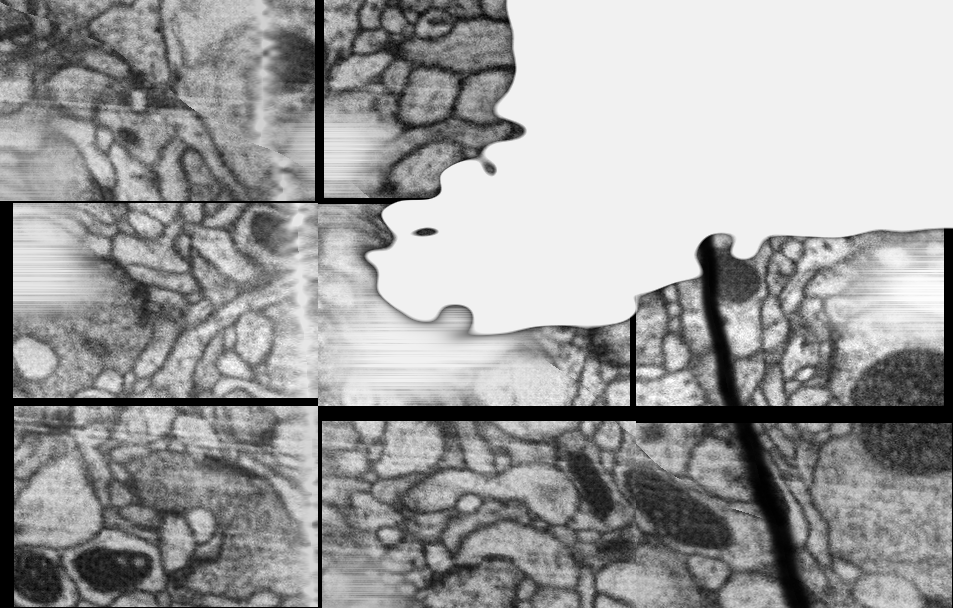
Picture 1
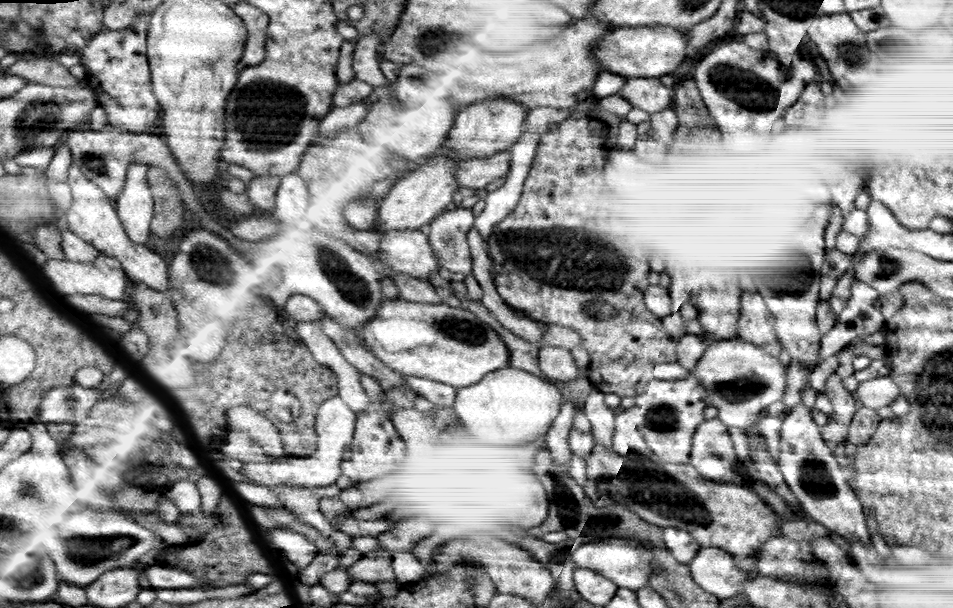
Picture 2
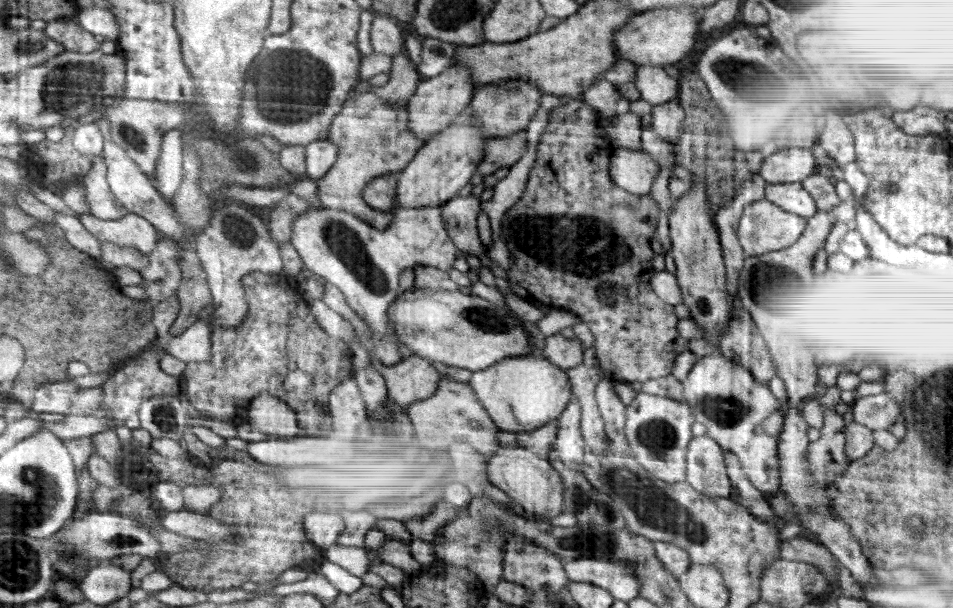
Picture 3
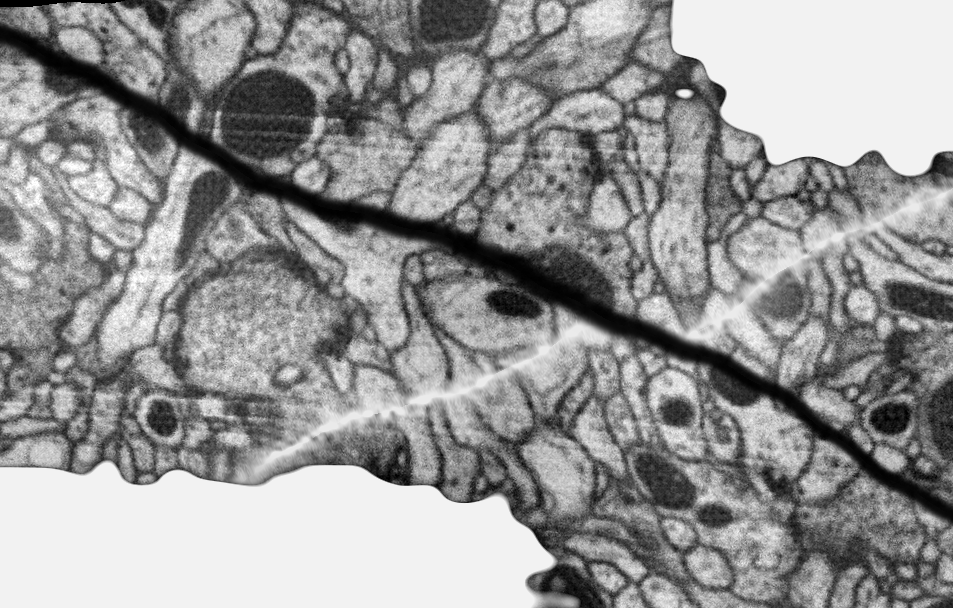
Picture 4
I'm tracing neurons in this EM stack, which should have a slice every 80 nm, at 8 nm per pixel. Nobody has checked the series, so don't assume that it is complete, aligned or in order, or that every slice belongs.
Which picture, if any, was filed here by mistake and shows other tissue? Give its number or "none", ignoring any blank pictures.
none

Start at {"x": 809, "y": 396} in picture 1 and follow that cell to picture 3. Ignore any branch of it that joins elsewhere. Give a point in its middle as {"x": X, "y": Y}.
{"x": 878, "y": 412}

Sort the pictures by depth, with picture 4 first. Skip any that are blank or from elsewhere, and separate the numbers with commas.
4, 3, 2, 1

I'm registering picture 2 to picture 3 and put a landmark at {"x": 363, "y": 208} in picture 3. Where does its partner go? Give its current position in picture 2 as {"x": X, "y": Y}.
{"x": 350, "y": 224}

